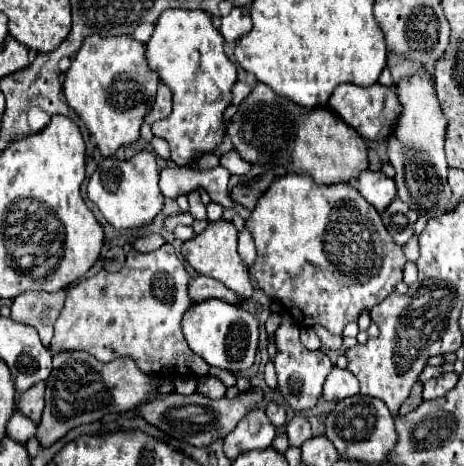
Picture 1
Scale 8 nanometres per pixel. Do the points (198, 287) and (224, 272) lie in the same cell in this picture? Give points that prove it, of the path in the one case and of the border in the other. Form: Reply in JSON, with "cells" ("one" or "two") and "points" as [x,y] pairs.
{"cells":"two","points":[[197,273],[219,280],[219,282],[226,284],[227,288],[234,290],[244,299]]}

